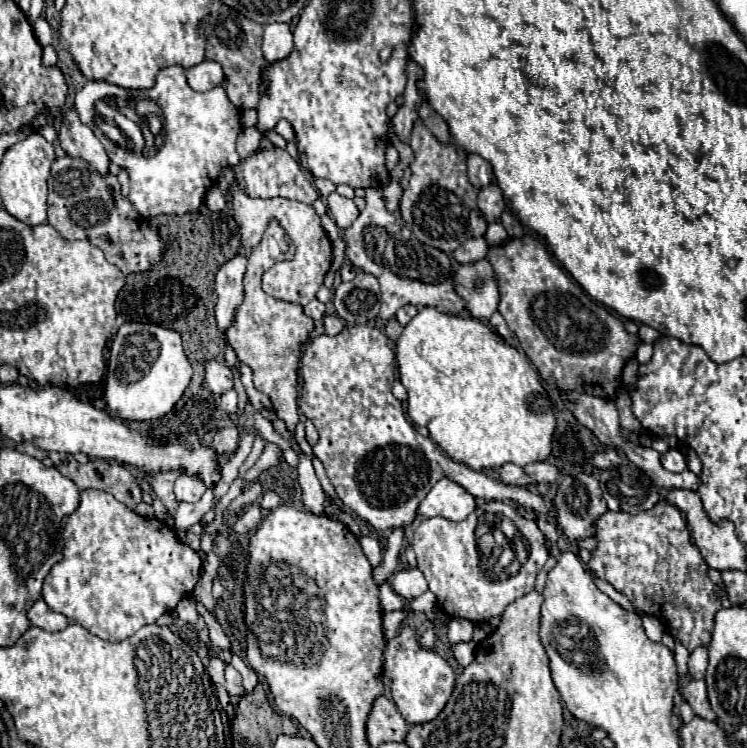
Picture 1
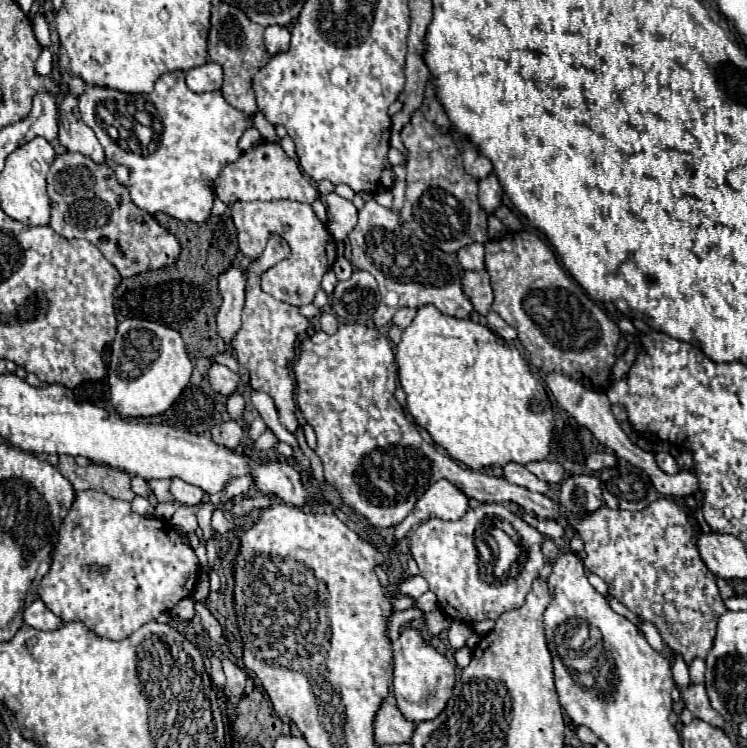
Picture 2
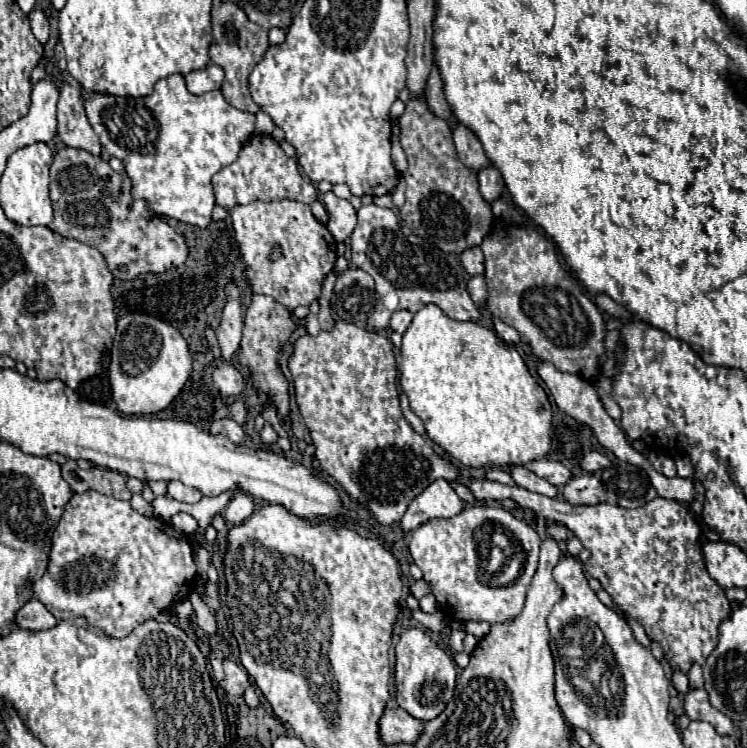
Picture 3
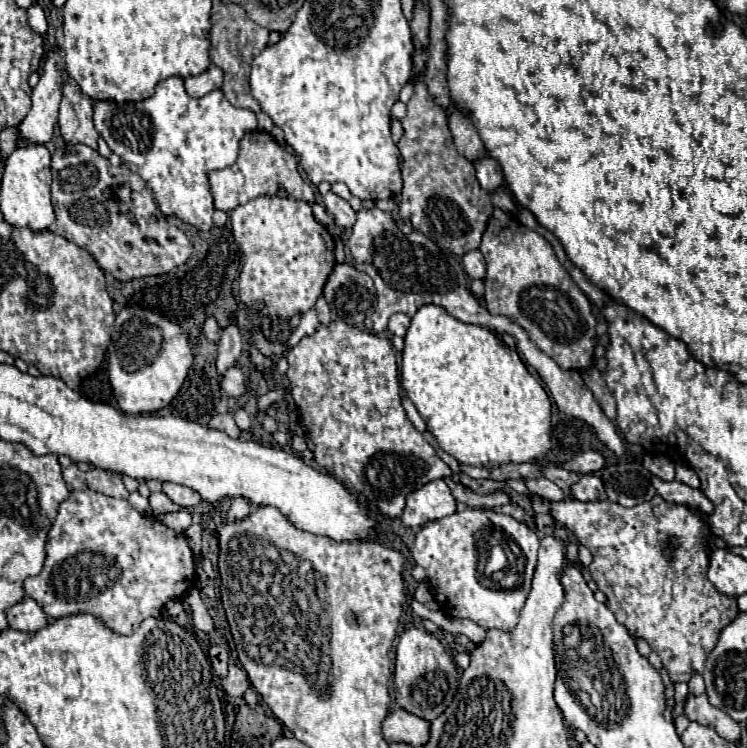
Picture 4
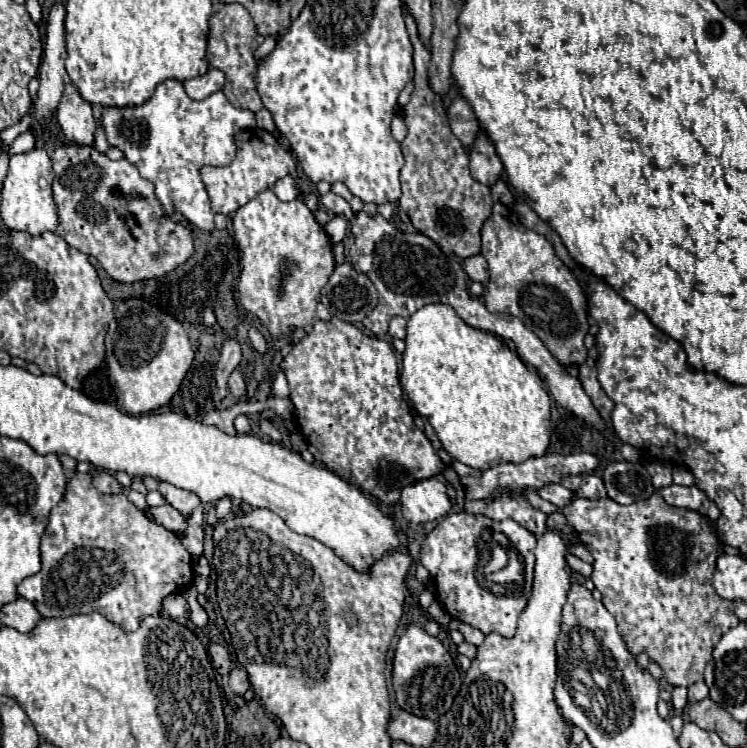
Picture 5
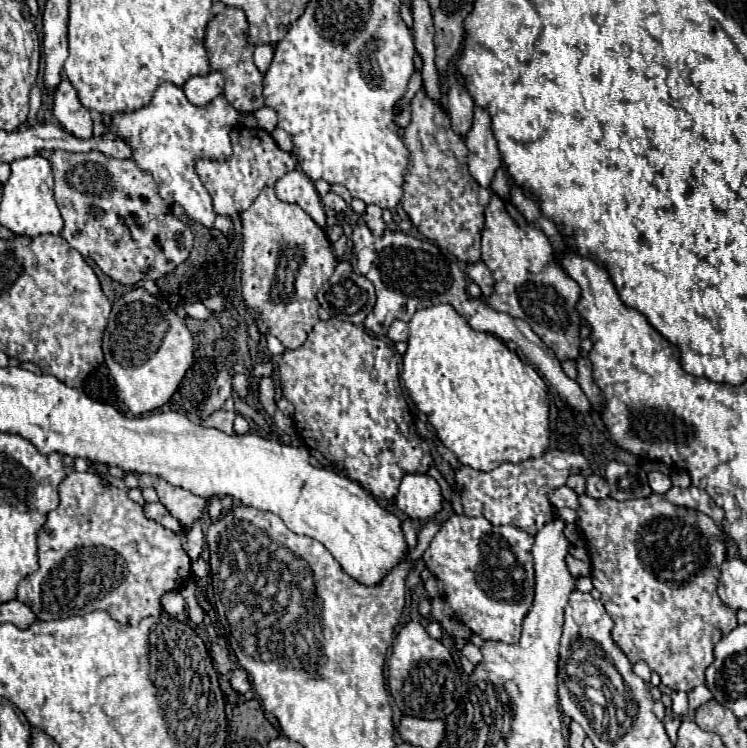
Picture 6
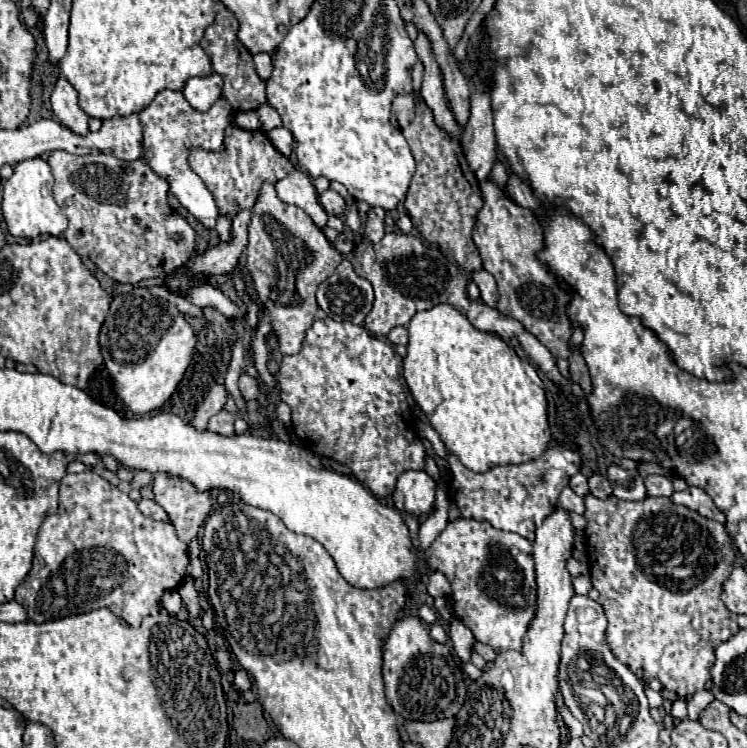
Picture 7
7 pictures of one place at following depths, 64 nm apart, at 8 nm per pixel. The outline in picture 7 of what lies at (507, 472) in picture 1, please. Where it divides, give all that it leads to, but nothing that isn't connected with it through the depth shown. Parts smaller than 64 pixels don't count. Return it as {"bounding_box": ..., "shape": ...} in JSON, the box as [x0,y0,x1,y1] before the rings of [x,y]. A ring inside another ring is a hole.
{"bounding_box":[558,486,584,514],"shape":[[[568,486],[560,492],[558,496],[558,508],[566,508],[570,512],[576,512],[576,514],[584,514],[584,504],[582,504],[582,498],[578,494],[574,494]]]}

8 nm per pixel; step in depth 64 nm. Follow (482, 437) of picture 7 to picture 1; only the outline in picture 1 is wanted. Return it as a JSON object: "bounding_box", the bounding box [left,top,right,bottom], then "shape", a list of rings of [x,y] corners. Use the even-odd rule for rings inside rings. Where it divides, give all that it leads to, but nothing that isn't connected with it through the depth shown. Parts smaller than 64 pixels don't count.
{"bounding_box":[396,306,556,470],"shape":[[[422,306],[396,342],[396,360],[400,382],[408,390],[408,416],[416,426],[428,428],[430,438],[452,460],[462,462],[472,470],[484,470],[500,468],[508,462],[526,466],[548,458],[556,420],[540,374],[524,354],[480,320],[472,316],[452,316]]]}

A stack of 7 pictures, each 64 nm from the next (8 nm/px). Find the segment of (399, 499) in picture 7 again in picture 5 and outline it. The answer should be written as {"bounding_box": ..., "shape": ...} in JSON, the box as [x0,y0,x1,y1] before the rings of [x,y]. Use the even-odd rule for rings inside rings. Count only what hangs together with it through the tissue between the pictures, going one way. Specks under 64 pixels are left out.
{"bounding_box":[402,478,452,524],"shape":[[[438,478],[422,480],[402,490],[402,516],[408,524],[426,524],[446,516],[452,502]]]}

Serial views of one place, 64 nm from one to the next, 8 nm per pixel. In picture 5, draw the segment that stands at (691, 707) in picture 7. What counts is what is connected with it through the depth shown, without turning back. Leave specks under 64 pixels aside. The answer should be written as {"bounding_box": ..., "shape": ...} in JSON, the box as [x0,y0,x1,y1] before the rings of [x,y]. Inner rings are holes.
{"bounding_box":[688,680,708,702],"shape":[[[700,680],[700,682],[694,682],[692,686],[688,686],[688,702],[694,702],[694,700],[704,700],[708,696],[708,688],[706,684]]]}

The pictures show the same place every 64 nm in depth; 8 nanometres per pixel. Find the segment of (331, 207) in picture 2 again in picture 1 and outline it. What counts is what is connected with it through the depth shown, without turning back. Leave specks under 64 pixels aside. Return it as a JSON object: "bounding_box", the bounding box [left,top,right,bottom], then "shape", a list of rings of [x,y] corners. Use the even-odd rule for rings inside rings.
{"bounding_box":[328,192,358,230],"shape":[[[332,192],[328,196],[328,208],[330,208],[330,216],[334,218],[334,222],[338,224],[340,230],[348,228],[358,218],[358,208],[356,208],[354,200],[348,200],[348,198],[340,196],[338,192]]]}

